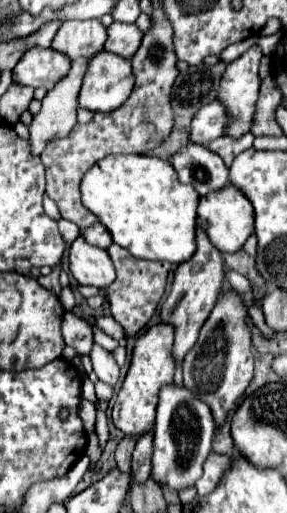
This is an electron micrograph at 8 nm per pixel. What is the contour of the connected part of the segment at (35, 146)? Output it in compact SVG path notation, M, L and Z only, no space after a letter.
M83 57L83 59L77 59L71 63L71 69L69 73L51 89L47 91L47 95L43 97L43 105L41 105L41 111L37 115L33 115L33 121L29 125L29 143L31 143L31 153L33 155L41 155L41 151L45 149L45 145L55 139L55 137L65 137L69 135L69 131L75 127L77 123L77 97L79 97L79 89L81 89L81 79L87 71L87 65L89 65L91 59Z

